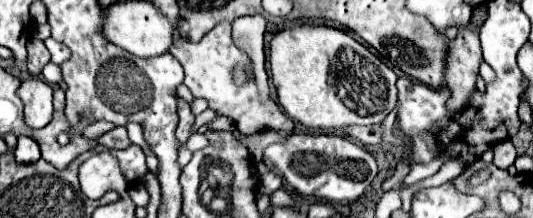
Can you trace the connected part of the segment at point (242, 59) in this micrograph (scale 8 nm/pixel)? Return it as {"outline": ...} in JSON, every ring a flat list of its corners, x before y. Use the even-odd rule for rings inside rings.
{"outline":[[222,21,220,25,216,25,214,35,210,33,210,37,204,37,198,43,182,39,180,33,174,41,176,41,176,45,170,49,170,53,180,61,182,69,184,69,184,75,186,75,184,85,192,91,194,97,206,99,210,109,214,109,220,115,230,117,236,123,240,133,252,135,252,133,258,133,262,129,276,129,276,131,286,131,286,133,294,131,294,121,288,115,284,115,272,99,260,101,256,81,252,77,252,63,248,61,248,55,240,47,236,47,236,43,232,41,230,21],[234,65,244,65,248,69,250,79,244,87,236,87,232,83,230,71]]}

